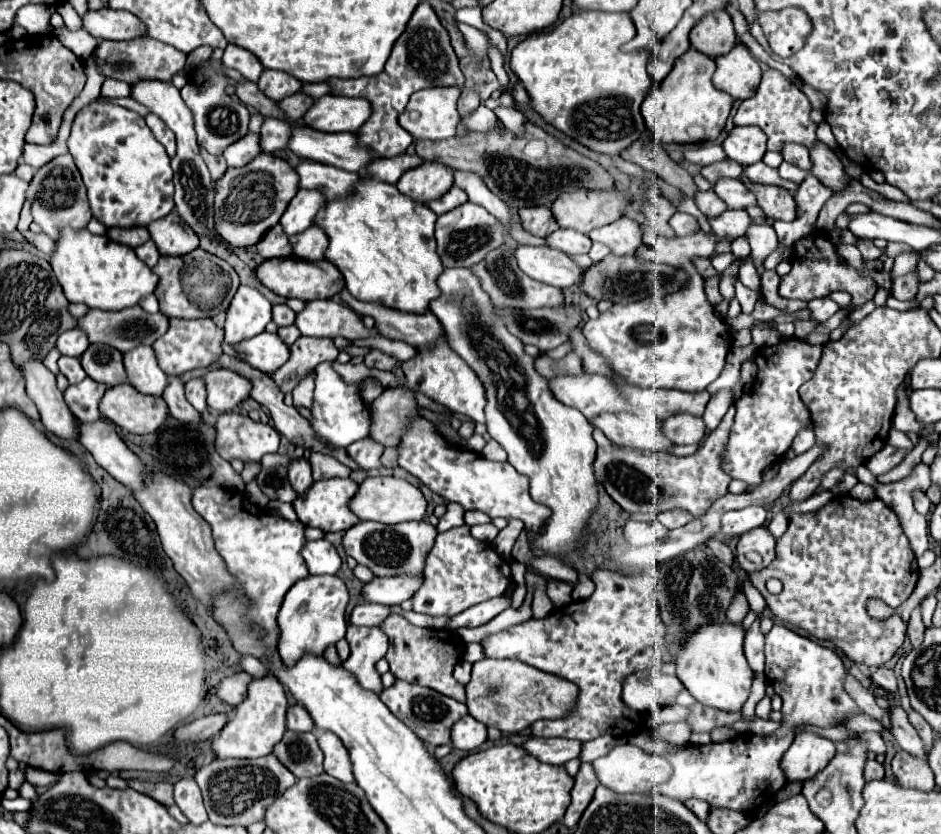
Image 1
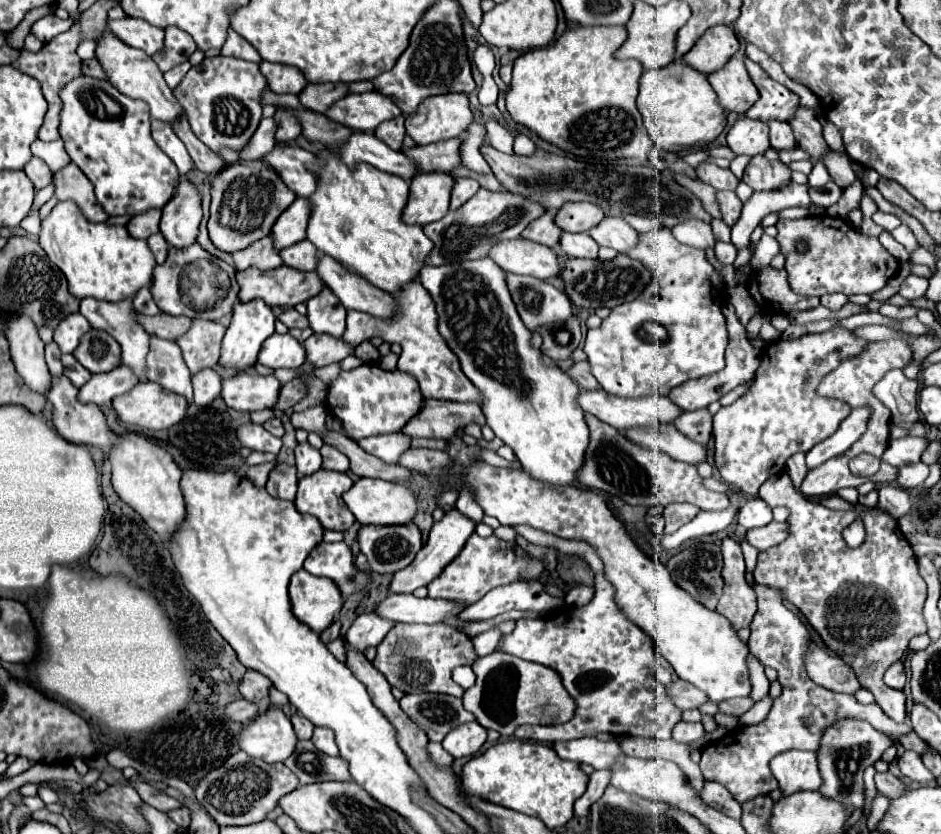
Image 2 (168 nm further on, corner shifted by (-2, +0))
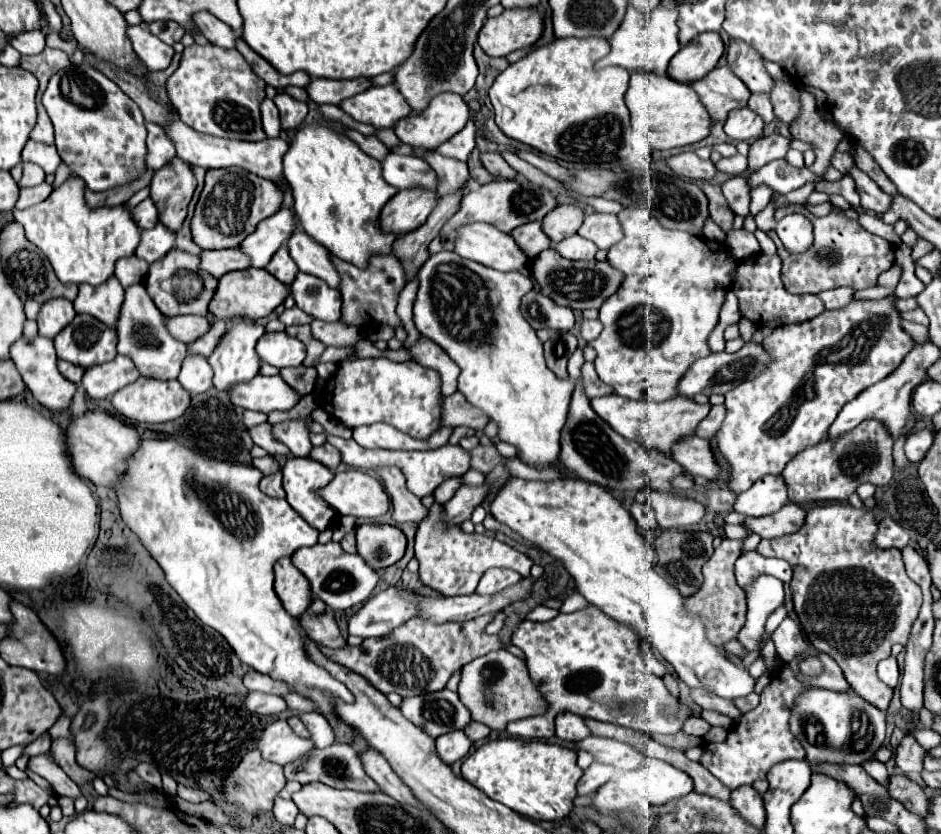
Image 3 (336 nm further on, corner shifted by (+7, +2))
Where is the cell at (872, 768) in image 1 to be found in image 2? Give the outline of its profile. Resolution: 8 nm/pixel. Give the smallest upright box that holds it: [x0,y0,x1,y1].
[874,772,906,796]

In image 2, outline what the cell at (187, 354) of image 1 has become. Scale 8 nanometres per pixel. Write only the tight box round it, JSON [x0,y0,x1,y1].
[176,318,226,374]

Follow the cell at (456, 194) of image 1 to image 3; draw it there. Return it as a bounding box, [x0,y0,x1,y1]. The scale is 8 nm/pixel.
[423,150,469,196]

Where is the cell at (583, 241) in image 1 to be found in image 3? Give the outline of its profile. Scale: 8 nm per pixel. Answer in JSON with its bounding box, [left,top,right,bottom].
[555,234,597,260]

